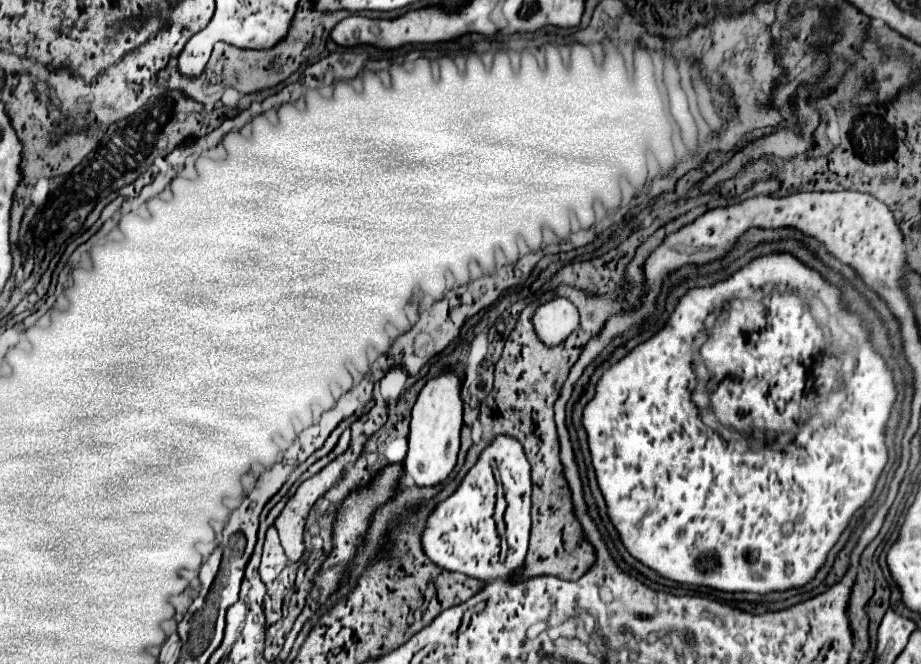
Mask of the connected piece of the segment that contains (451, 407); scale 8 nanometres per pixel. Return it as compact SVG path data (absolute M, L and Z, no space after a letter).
M446 368L436 378L428 380L422 388L418 402L412 410L410 436L408 436L408 456L404 460L406 474L418 486L434 486L442 482L456 466L456 456L460 448L460 428L462 428L462 380L452 370Z

